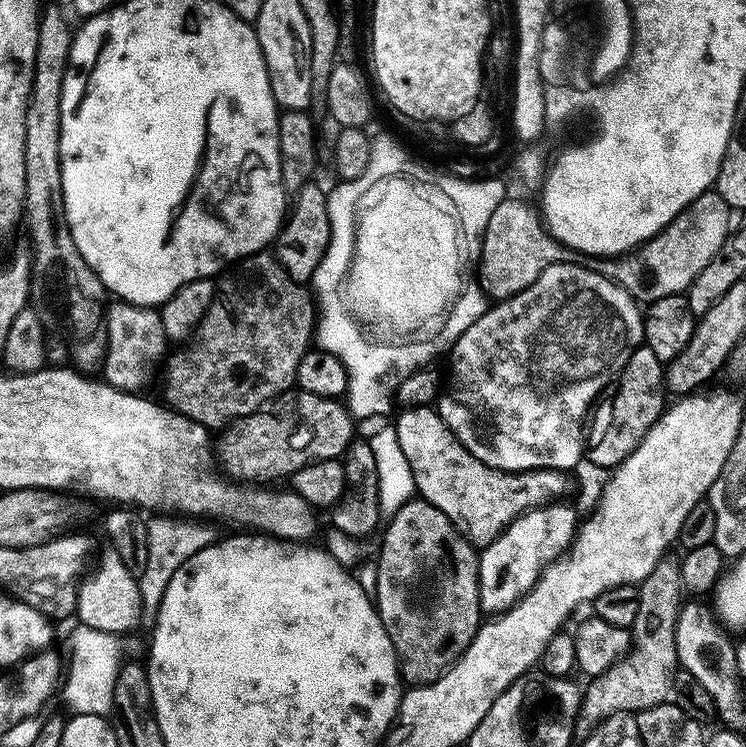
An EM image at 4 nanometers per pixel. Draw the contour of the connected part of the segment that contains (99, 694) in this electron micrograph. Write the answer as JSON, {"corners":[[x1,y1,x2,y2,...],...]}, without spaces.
{"corners":[[77,623,75,627,68,636,68,660,66,656,62,692,64,688,64,696,73,713,107,717,112,711,114,682,122,662,117,637,111,632,94,630,82,623]]}

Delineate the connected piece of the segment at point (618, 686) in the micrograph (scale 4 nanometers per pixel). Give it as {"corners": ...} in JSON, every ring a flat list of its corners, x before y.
{"corners":[[666,558,661,560,638,586,638,590,638,618,634,618,630,629,633,641,630,655,595,677,589,683,592,684,589,688,583,689,580,720,583,727,585,724,585,729,595,728,603,720,619,712,635,714,650,706,663,704,671,693,672,677,678,664,676,624,682,607,680,592,683,593,684,590,679,565]]}

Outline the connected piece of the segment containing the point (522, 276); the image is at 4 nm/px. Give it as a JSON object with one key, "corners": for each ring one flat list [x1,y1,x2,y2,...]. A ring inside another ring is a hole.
{"corners":[[500,203,481,237,478,253,477,273,484,294,493,301,499,302,536,281,539,274,542,274,542,270,546,268,544,240,548,238,546,228,540,232,524,232,524,228,516,228,516,232,512,232,512,208,504,208]]}

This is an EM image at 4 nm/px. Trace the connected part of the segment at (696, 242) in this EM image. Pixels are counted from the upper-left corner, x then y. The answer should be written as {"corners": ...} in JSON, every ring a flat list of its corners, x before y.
{"corners":[[709,190,694,198,694,202,683,208,654,239,645,242,631,257,633,260,629,264,621,266,620,272,624,277,619,277,619,284,637,302,651,302,687,293,690,282,694,282,694,278,710,266,714,254,718,254,724,244,730,231,728,215,728,203,719,192]]}

